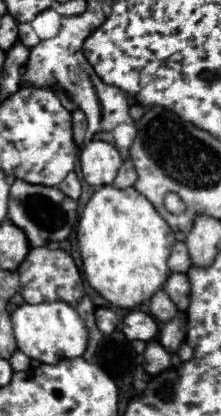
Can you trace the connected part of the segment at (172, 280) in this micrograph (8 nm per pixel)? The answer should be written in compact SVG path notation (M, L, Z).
M172 273L168 277L168 281L164 283L164 291L168 293L168 297L172 299L172 303L180 309L186 311L188 309L188 295L190 295L190 283L188 277L184 273Z

